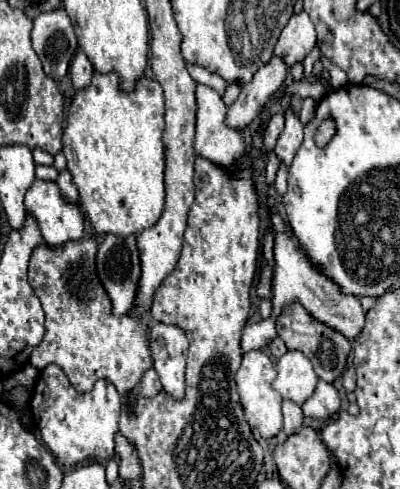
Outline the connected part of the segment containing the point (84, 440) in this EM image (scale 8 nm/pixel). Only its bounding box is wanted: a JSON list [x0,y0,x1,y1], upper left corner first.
[30,364,120,468]

